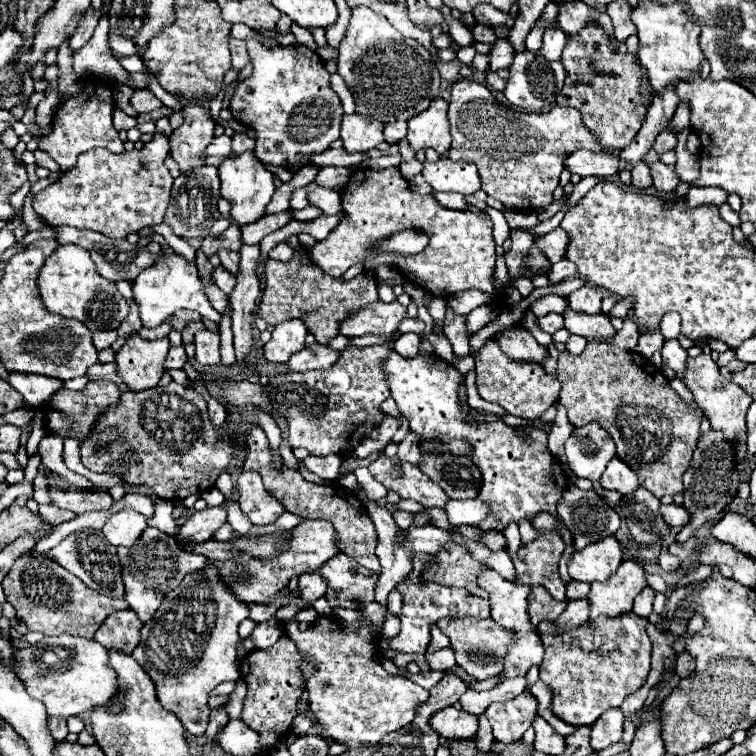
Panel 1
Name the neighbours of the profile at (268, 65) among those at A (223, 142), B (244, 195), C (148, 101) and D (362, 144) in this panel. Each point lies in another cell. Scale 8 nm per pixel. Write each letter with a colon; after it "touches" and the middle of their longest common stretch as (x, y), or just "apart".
A: apart
B: touches (258, 158)
C: apart
D: touches (340, 125)

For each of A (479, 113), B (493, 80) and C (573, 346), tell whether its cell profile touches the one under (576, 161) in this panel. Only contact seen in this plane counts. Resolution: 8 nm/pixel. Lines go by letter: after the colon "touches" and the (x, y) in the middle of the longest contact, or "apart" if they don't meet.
A: touches (576, 150)
B: apart
C: apart

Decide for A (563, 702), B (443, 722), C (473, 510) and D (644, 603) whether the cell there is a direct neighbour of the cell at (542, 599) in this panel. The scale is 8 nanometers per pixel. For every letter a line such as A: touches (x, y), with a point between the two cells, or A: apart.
A: touches (544, 621)
B: apart
C: apart
D: apart

